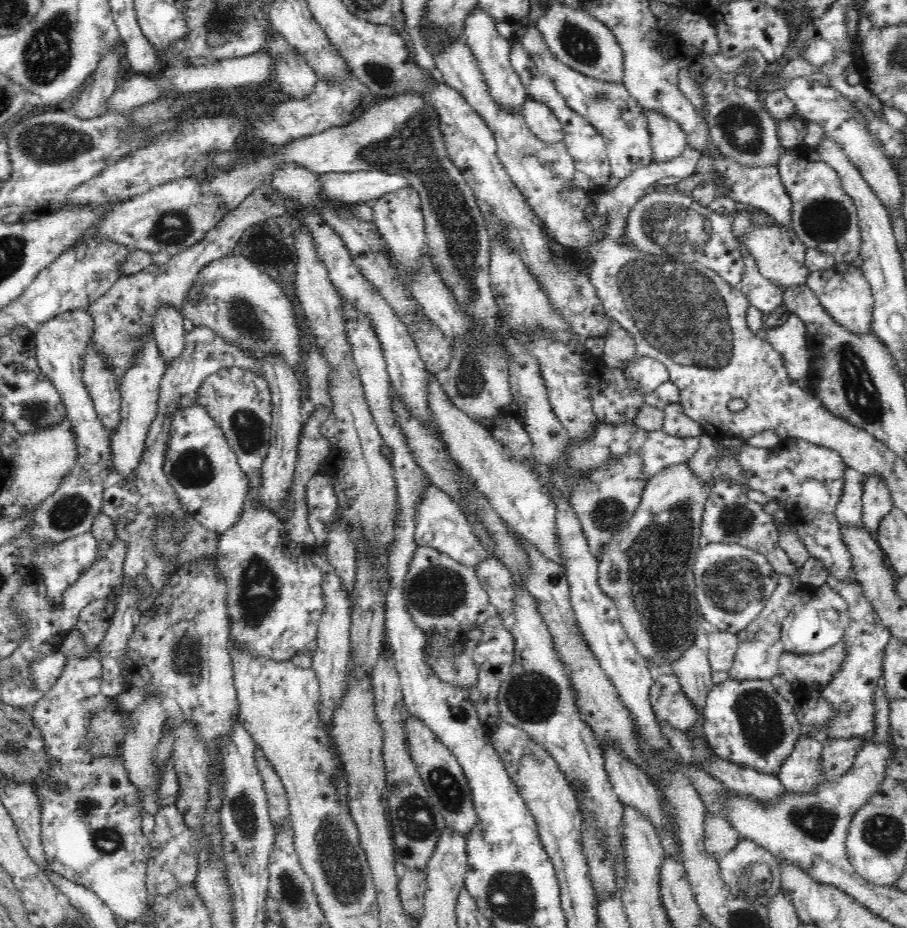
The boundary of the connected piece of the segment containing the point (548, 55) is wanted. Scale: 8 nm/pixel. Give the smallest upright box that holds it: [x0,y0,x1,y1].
[520,26,653,190]

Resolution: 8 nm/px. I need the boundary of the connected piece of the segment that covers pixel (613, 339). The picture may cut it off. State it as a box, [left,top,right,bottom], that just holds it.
[603,322,636,372]

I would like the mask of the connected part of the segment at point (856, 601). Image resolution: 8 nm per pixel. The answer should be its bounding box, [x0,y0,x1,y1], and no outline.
[805,572,891,743]

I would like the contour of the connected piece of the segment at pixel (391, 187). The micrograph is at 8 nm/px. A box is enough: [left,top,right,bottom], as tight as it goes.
[318,171,411,203]

